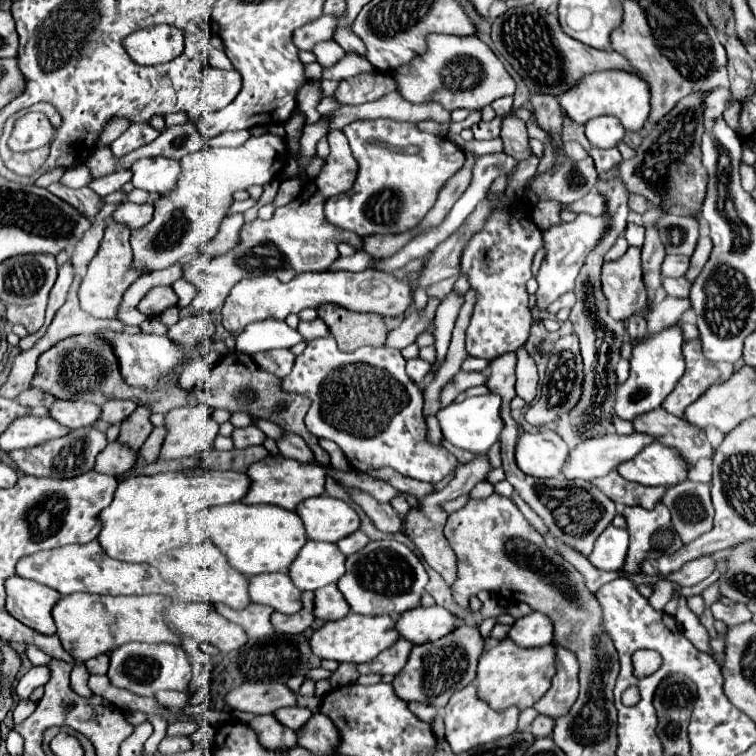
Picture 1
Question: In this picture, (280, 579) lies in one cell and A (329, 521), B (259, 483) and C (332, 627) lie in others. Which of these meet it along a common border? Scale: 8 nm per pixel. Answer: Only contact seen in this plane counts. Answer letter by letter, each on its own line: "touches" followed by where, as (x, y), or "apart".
A: apart
B: apart
C: apart

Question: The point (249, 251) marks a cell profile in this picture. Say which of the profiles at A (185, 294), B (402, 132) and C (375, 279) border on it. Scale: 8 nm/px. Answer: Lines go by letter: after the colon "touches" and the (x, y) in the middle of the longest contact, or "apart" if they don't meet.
A: touches (193, 287)
B: touches (344, 192)
C: touches (245, 278)

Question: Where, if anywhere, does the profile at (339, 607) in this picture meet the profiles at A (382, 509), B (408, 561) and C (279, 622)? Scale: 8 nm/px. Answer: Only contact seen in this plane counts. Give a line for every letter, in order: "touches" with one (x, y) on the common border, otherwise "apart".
A: apart
B: touches (343, 596)
C: touches (314, 605)

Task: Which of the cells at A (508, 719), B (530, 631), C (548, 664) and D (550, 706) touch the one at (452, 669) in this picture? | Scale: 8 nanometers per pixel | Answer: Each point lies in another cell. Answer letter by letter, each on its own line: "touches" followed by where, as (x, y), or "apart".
A: touches (455, 692)
B: apart
C: touches (477, 664)
D: apart

